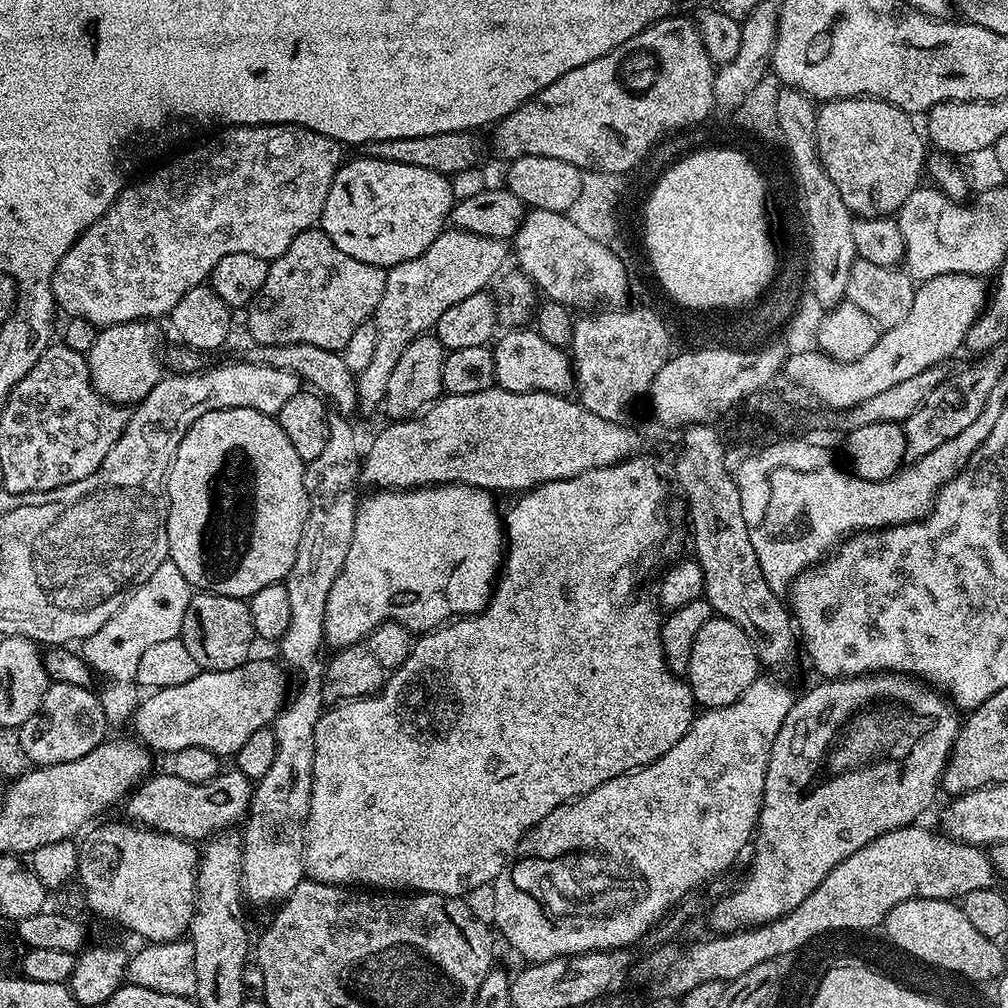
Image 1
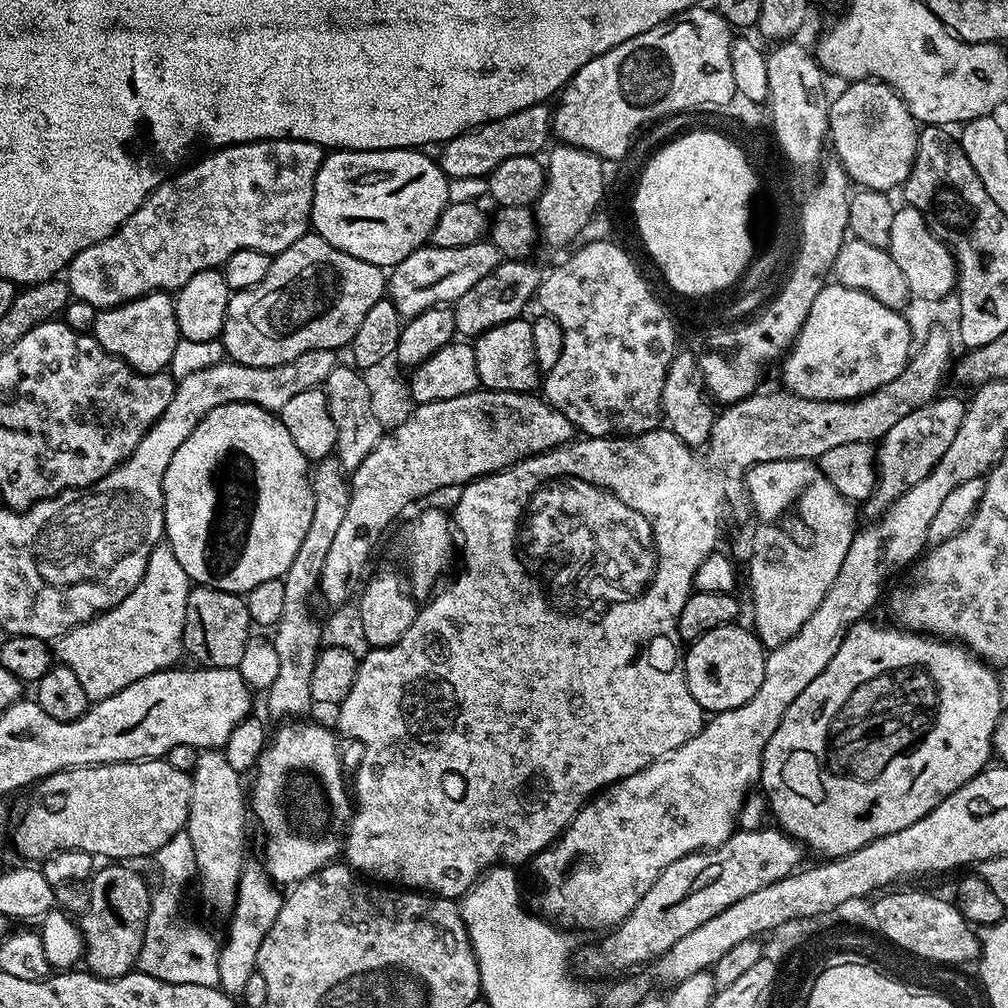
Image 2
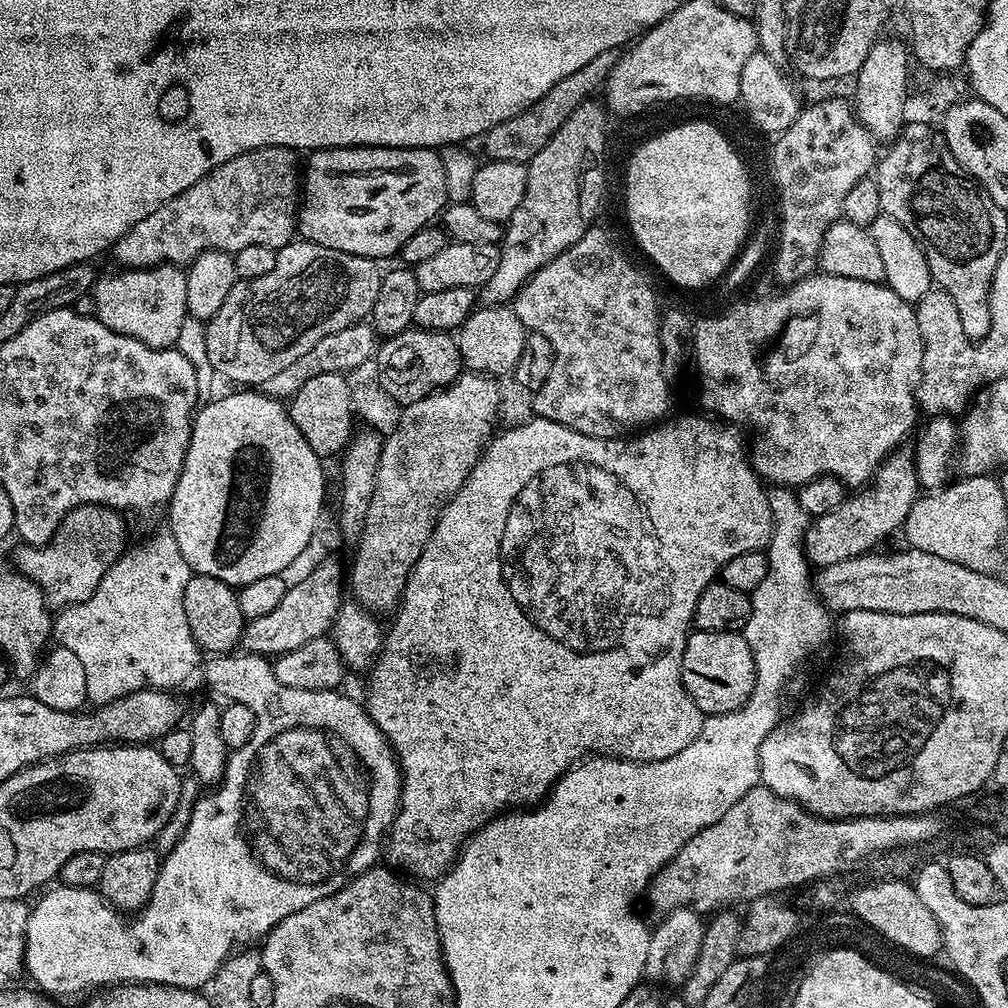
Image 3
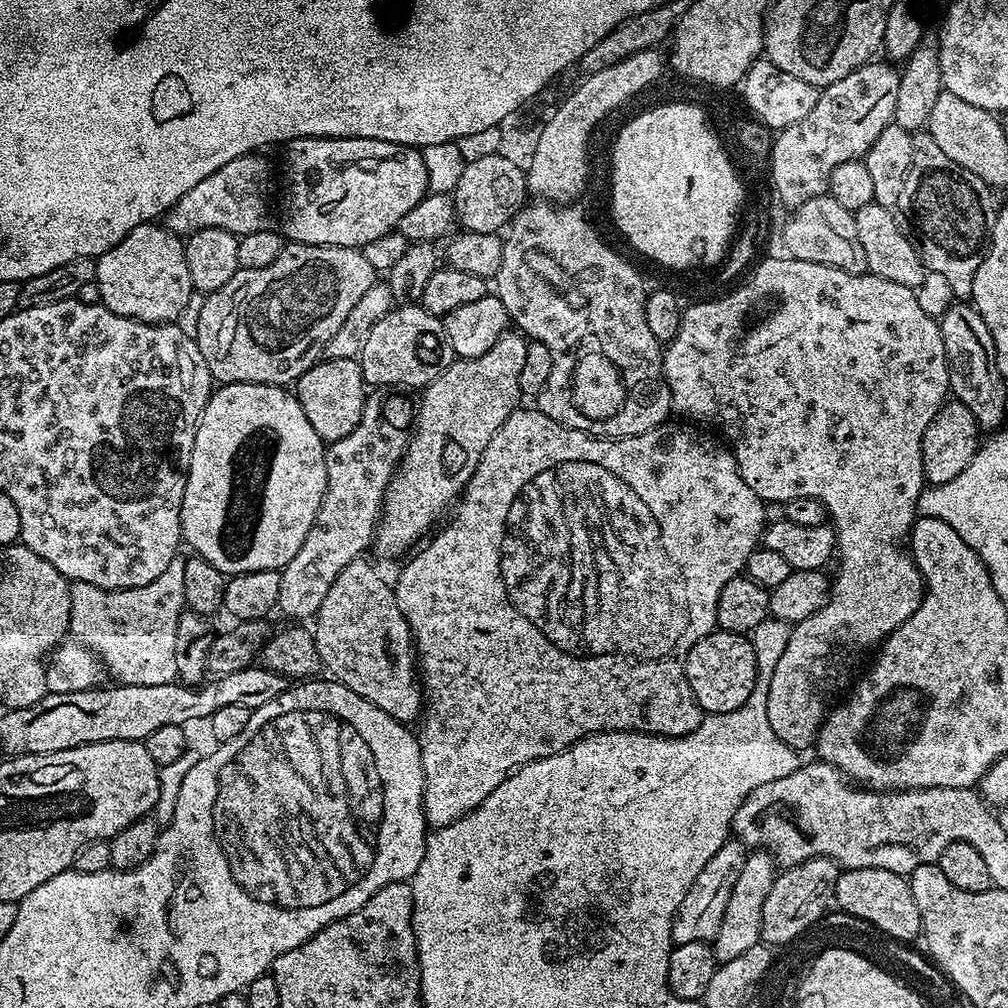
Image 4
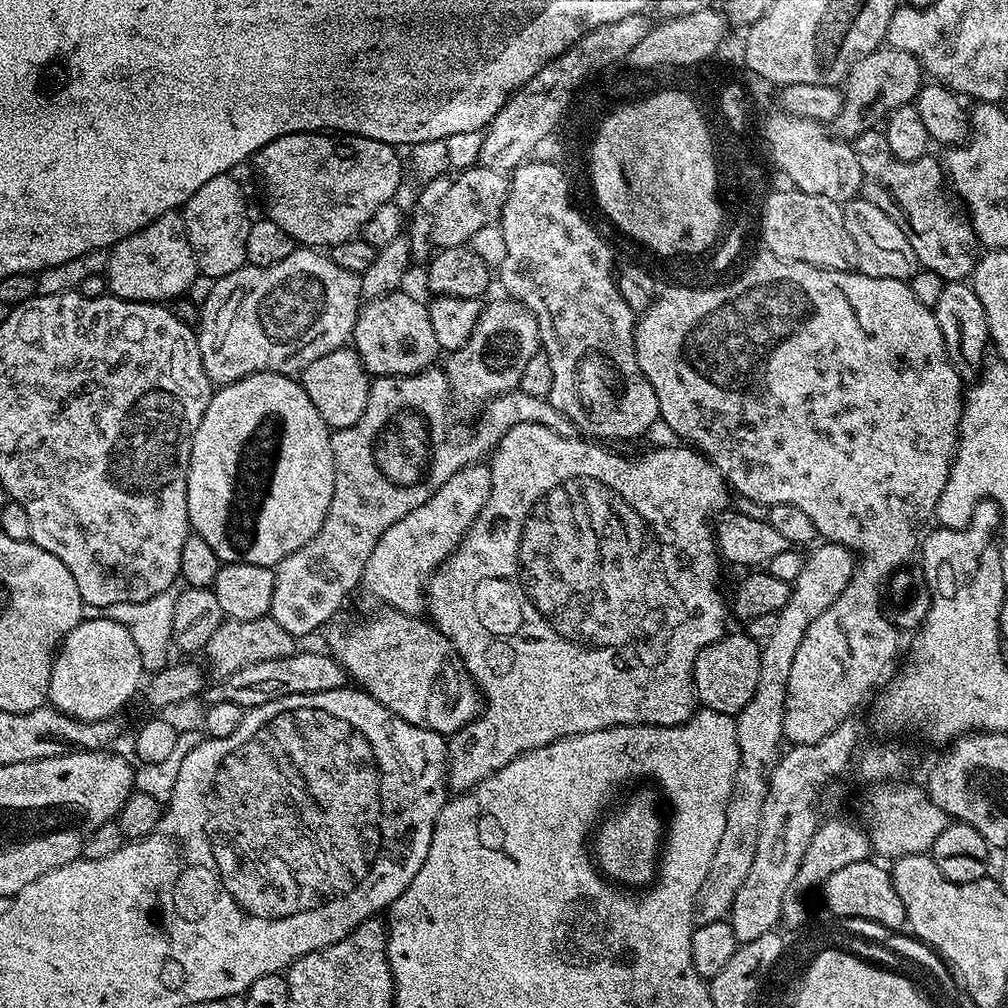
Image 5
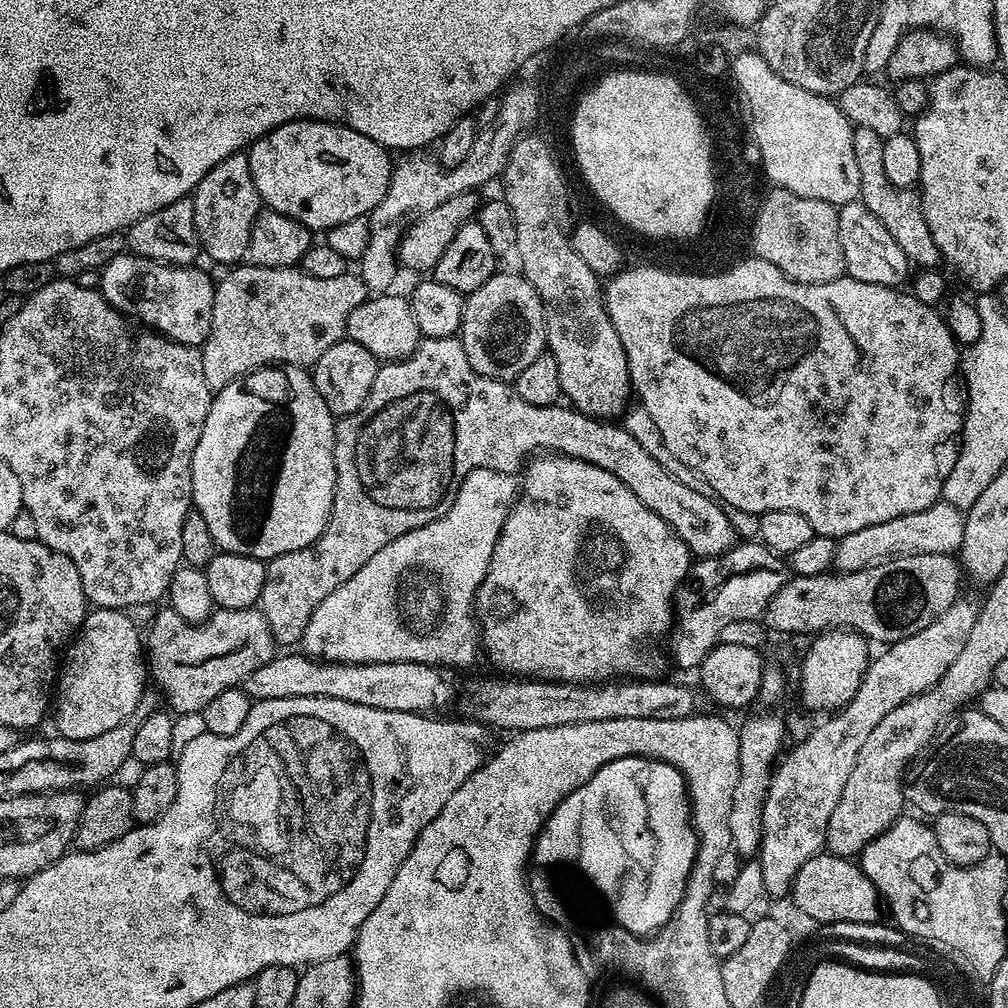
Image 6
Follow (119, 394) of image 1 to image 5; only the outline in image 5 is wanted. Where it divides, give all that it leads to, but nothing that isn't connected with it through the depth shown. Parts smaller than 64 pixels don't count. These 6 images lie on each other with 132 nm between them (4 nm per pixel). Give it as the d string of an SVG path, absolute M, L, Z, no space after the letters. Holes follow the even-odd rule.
M179 211L167 212L142 230L122 238L108 252L107 291L119 300L172 302L198 280L194 250L186 238L184 217Z

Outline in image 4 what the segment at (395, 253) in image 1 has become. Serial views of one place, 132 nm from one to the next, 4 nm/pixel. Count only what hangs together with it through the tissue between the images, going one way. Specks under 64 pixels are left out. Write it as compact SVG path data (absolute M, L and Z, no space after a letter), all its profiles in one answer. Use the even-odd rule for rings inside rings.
M307 136L297 140L289 140L283 145L284 151L284 180L288 183L288 193L284 196L284 228L282 232L289 241L298 244L325 244L326 246L338 246L339 248L364 249L367 244L374 242L374 238L382 238L382 234L394 232L399 229L402 218L422 202L424 196L429 195L426 164L419 147L410 144L395 144L385 140L367 140L366 138L346 138L345 140L333 140L322 136Z

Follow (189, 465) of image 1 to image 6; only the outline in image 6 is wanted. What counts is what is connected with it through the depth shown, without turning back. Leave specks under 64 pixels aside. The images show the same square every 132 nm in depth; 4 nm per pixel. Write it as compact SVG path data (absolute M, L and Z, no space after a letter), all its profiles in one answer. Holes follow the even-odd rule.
M294 364L265 366L248 372L239 380L230 382L225 388L219 389L212 397L212 405L206 414L206 422L202 426L202 434L198 438L198 446L194 446L192 459L192 503L195 511L206 518L206 526L210 526L210 534L214 534L217 549L222 552L233 552L250 558L258 558L265 562L273 560L294 550L302 550L315 544L322 534L326 522L330 518L332 499L336 489L336 463L334 462L334 446L336 445L336 421L330 406L322 402L322 394L312 381L311 371L307 367Z

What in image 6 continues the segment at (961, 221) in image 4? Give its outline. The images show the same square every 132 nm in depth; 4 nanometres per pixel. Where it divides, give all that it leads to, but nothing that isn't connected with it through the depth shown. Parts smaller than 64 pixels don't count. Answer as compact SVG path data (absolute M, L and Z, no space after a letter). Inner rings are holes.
M861 127L855 129L853 134L854 157L858 162L861 178L858 199L861 204L867 206L870 214L874 214L874 218L878 218L878 222L882 222L882 226L886 226L886 230L890 230L890 238L894 238L894 242L902 246L906 258L917 269L936 268L941 263L942 257L930 234L930 226L926 226L924 208L920 205L920 193L910 188L899 188L888 181L886 170L882 170L883 145L884 141L878 134L874 134L874 130Z

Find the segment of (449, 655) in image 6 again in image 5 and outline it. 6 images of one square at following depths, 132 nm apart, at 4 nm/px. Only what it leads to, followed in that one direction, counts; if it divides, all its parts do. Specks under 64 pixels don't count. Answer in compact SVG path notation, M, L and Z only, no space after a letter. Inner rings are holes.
M477 462L468 464L458 470L450 478L446 478L444 485L438 489L418 510L410 510L406 518L398 518L394 526L390 526L378 538L378 546L374 546L374 554L370 554L370 562L366 562L363 591L368 591L376 600L381 600L381 605L388 608L397 608L400 612L420 614L426 608L426 585L432 573L451 556L453 550L460 545L462 538L468 533L468 527L478 518L482 506L486 506L486 498L490 498L491 467L487 463Z

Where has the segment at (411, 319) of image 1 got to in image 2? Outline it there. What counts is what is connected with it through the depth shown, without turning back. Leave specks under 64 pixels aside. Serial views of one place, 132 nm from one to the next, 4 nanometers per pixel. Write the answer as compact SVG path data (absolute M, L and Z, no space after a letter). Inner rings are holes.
M481 242L457 248L434 248L425 246L414 250L410 258L398 262L391 269L386 280L387 299L394 302L398 314L402 318L411 318L422 314L422 310L430 310L441 306L452 306L466 290L472 289L490 270L494 270L502 262L500 251L491 242Z

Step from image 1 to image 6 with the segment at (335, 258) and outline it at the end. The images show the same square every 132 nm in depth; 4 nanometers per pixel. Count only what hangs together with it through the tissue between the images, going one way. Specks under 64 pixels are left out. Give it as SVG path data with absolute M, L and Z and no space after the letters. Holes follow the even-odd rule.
M251 262L233 267L229 276L216 284L216 293L210 314L210 334L200 348L202 374L206 374L208 387L213 390L225 388L248 372L265 366L294 364L311 366L330 346L345 339L348 319L353 310L369 299L368 287L358 274L347 271L338 278L314 278L299 267L260 268Z

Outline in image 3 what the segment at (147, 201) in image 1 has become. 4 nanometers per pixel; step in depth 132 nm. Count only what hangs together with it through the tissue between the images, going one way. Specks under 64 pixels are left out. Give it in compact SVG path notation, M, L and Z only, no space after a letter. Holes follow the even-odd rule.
M255 148L249 152L222 162L222 166L212 168L194 186L182 190L170 202L158 206L154 214L142 218L126 233L110 252L116 255L117 265L124 268L153 268L155 264L175 264L187 266L198 254L216 248L220 252L235 254L242 246L270 246L277 250L292 243L297 231L296 218L298 201L302 196L302 164L296 161L297 153L291 148Z

